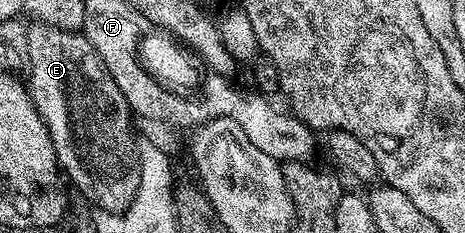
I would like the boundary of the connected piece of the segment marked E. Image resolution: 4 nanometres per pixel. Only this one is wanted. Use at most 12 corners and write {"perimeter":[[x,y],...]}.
{"perimeter":[[27,27],[30,95],[101,211],[138,189],[132,113],[85,35]]}

